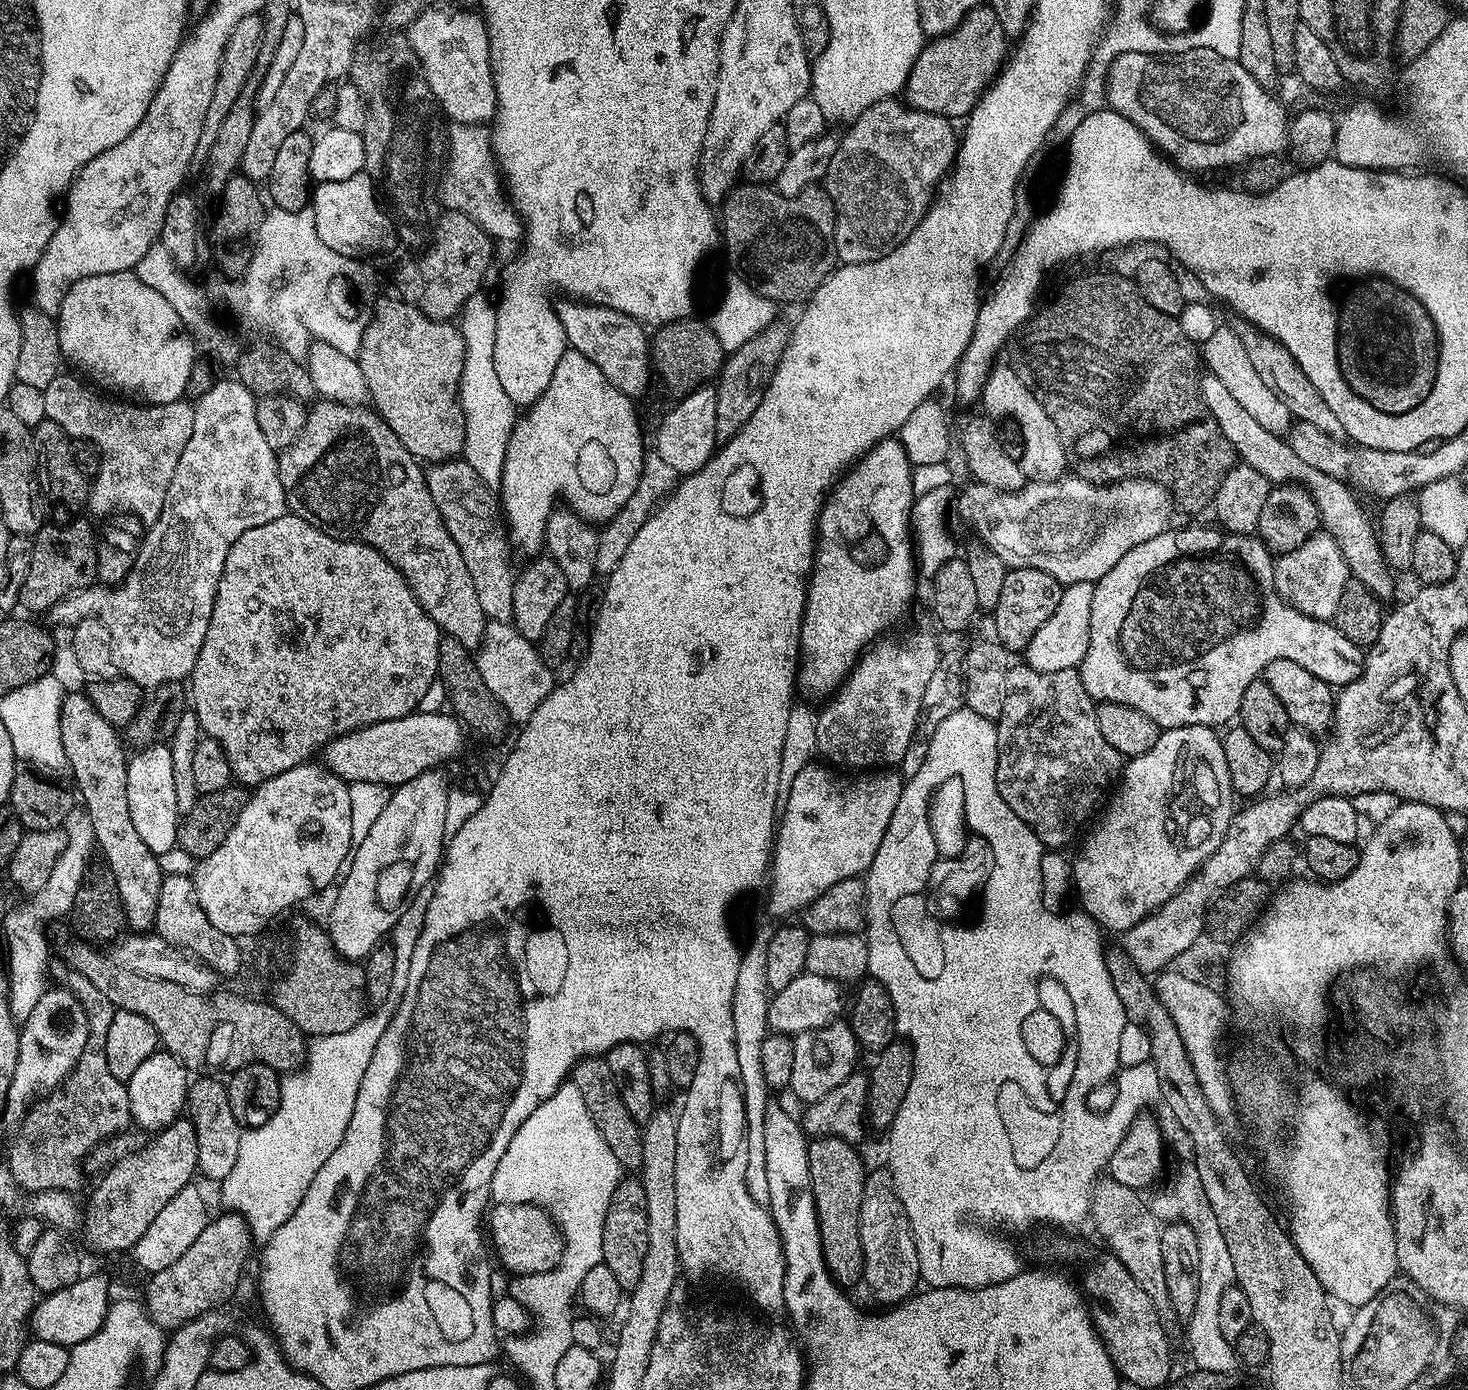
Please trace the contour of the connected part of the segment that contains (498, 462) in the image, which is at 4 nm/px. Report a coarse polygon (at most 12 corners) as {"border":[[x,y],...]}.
{"border":[[472,295],[459,402],[462,458],[499,485],[518,419],[494,370],[496,305]]}

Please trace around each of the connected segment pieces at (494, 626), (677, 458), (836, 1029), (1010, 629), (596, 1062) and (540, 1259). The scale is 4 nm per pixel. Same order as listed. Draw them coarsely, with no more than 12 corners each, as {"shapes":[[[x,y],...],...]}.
{"shapes":[[[490,620],[475,661],[518,724],[556,685],[539,649]],[[691,389],[656,432],[677,474],[714,455],[716,390]],[[851,1023],[794,1036],[790,1092],[813,1104],[857,1071]],[[1033,568],[1005,571],[995,639],[1028,647],[1064,588]],[[607,1059],[572,1067],[594,1126],[621,1167],[642,1162],[642,1124],[626,1110]],[[493,1203],[486,1232],[512,1274],[558,1266],[564,1239],[536,1204]]]}

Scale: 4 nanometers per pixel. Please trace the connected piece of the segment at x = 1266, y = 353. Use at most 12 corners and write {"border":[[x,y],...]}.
{"border":[[1234,324],[1258,378],[1297,421],[1344,440],[1339,416],[1267,332]]}

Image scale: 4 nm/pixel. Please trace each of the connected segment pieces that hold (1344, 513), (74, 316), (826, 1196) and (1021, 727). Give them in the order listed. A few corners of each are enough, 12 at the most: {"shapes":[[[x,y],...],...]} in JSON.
{"shapes":[[[1199,377],[1200,403],[1243,463],[1311,494],[1349,573],[1392,592],[1374,524],[1345,481],[1306,466],[1222,378]],[[135,271],[74,282],[61,357],[145,404],[189,391],[186,321]],[[855,1143],[808,1145],[828,1273],[860,1284],[866,1167]],[[1077,669],[1006,674],[996,785],[1060,850],[1126,758]]]}

